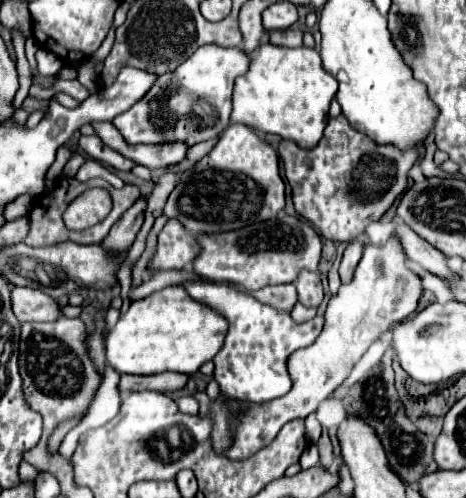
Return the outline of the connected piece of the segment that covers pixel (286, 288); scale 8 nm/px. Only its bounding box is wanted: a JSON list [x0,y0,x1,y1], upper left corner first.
[249,284,297,310]

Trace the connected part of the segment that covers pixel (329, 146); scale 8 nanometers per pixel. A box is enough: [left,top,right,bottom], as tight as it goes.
[279,114,417,242]

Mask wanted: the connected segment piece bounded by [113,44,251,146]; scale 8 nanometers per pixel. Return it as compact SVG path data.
M205 44L183 64L179 64L173 74L159 76L149 94L145 94L145 98L141 98L127 112L115 116L113 124L127 144L181 140L187 146L193 146L215 138L229 126L233 82L249 70L249 64L251 58L241 48Z

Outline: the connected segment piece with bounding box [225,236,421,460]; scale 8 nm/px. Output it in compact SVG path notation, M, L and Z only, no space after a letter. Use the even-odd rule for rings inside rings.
M395 236L389 238L385 246L369 244L363 250L363 258L355 270L351 284L341 286L339 292L329 300L325 310L325 324L315 340L315 344L295 350L289 360L289 376L291 390L285 396L269 400L265 404L249 404L241 416L241 424L237 424L237 436L233 436L233 448L225 452L225 458L243 460L259 452L265 444L269 444L283 424L307 418L317 406L341 386L341 382L349 376L353 366L365 354L367 346L371 346L391 322L399 322L409 318L417 302L421 298L421 280L405 266L405 254Z

